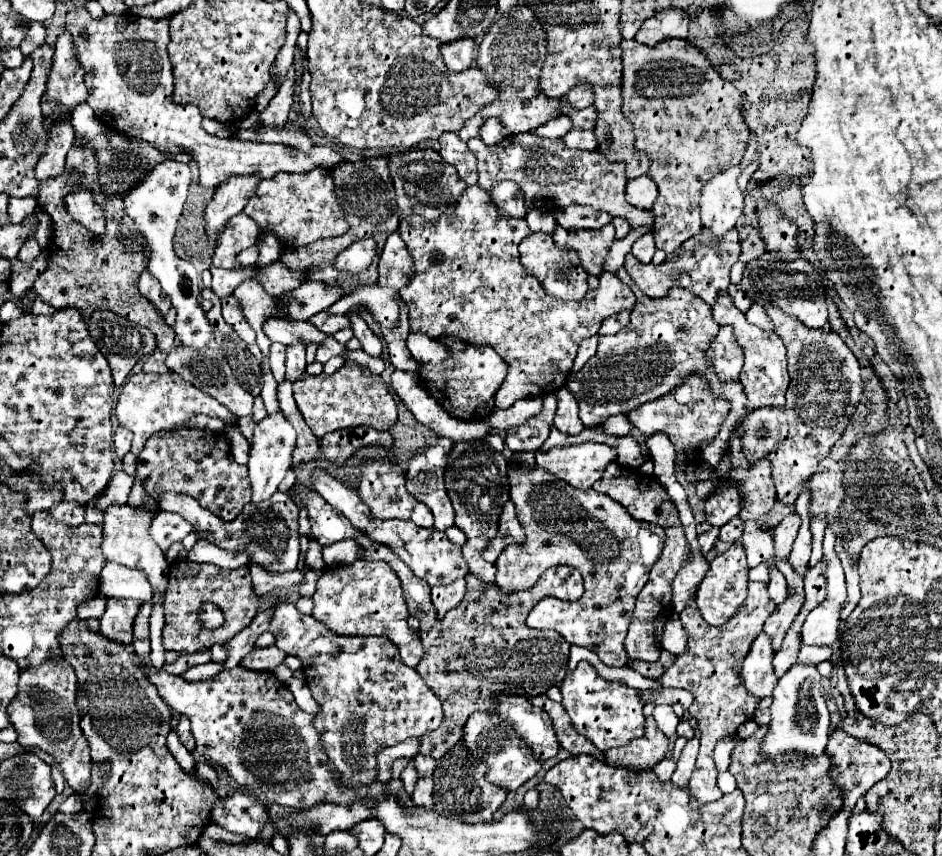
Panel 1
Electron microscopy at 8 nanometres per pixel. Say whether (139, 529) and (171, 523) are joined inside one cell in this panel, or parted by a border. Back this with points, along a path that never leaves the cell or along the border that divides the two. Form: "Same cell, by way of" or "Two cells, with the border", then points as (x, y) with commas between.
Two cells, with the border (154, 513), (153, 521), (150, 523), (150, 533), (153, 537), (153, 540), (161, 547), (162, 552), (166, 554)

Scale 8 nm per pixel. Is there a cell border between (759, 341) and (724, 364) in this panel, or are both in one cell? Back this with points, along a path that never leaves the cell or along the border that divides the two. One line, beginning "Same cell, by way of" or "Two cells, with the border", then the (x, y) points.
Two cells, with the border (720, 326), (731, 325), (733, 327), (734, 337), (737, 339), (738, 345), (742, 346), (742, 351), (744, 353), (744, 366), (741, 370), (739, 379)

